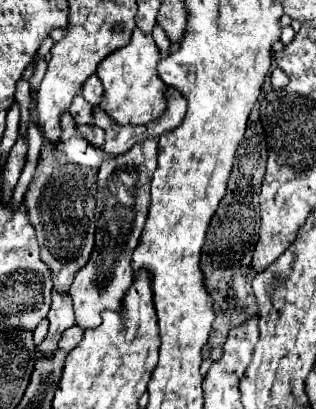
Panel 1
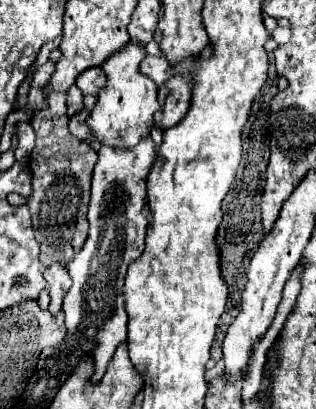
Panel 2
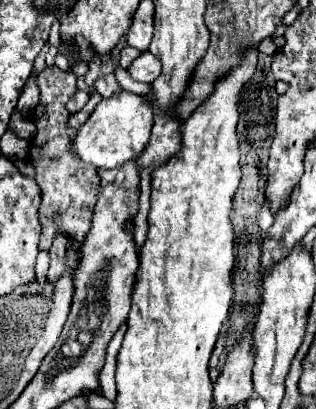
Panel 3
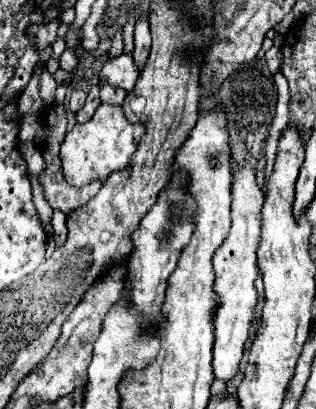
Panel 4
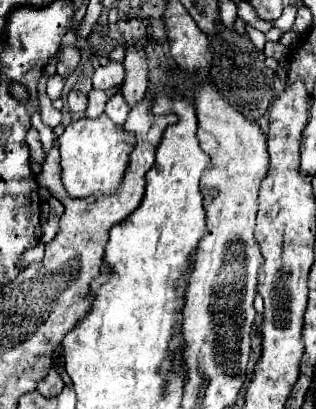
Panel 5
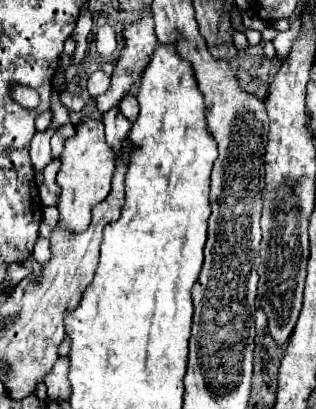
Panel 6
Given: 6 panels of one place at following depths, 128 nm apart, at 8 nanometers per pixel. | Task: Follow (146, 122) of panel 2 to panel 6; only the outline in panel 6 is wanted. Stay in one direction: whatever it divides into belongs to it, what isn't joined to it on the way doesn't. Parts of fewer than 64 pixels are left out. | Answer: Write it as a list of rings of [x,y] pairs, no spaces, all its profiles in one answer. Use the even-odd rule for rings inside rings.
[[[86,118],[76,124],[76,134],[66,140],[62,152],[62,168],[58,172],[60,196],[56,208],[60,210],[58,226],[64,226],[72,234],[84,232],[90,224],[92,208],[102,202],[110,192],[110,180],[114,176],[114,152],[104,142],[104,124],[100,120]]]

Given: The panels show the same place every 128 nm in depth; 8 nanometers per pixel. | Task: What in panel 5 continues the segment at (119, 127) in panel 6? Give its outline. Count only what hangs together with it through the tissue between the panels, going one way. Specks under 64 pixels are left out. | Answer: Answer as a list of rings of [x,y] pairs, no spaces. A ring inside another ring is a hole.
[[[118,92],[118,94],[114,96],[114,102],[108,102],[108,104],[106,104],[106,116],[108,116],[116,126],[124,126],[126,118],[128,118],[128,112],[130,112],[130,108],[126,106],[126,102],[124,102],[124,98],[122,98],[122,92]]]

